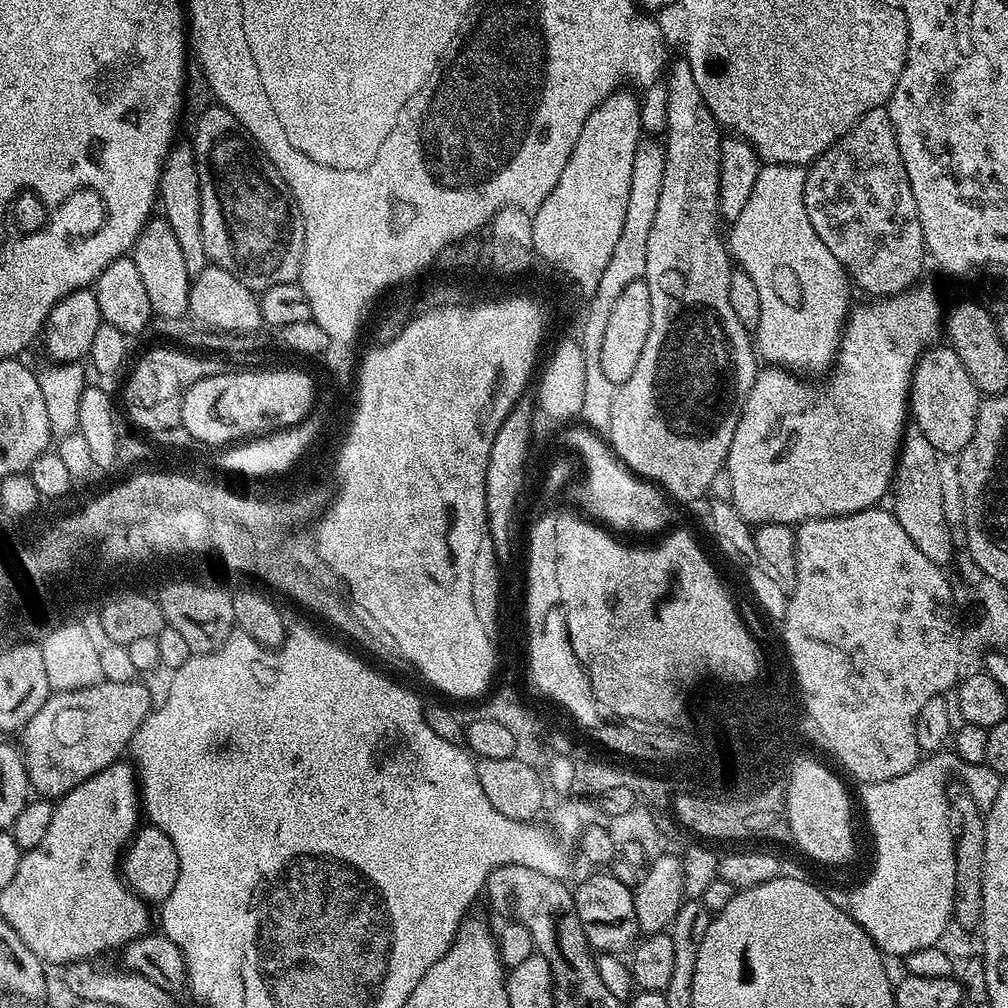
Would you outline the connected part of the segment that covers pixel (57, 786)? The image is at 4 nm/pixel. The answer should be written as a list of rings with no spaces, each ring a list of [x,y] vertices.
[[[103,679],[98,684],[74,690],[53,691],[47,702],[26,722],[19,733],[18,743],[24,753],[24,765],[28,771],[28,782],[33,793],[44,798],[59,798],[66,795],[74,786],[86,782],[94,774],[106,770],[125,755],[132,737],[144,725],[149,712],[153,711],[152,692],[139,679],[130,682],[110,682]]]

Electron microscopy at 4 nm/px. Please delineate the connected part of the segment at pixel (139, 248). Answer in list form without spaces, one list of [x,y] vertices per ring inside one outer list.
[[[153,218],[136,239],[130,253],[134,266],[138,266],[138,274],[146,285],[146,294],[150,298],[150,306],[156,316],[178,318],[188,316],[188,299],[192,289],[192,280],[186,270],[186,261],[182,258],[182,250],[178,247],[178,238],[174,238],[174,230],[163,218]]]

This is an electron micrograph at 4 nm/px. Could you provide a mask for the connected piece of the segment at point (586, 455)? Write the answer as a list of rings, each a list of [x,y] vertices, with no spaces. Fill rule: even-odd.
[[[580,422],[561,428],[564,428],[560,432],[561,446],[566,451],[573,452],[584,467],[584,473],[576,484],[580,490],[580,496],[576,500],[584,500],[584,508],[588,508],[588,512],[596,512],[596,516],[612,520],[612,524],[616,524],[616,534],[633,532],[636,536],[656,538],[673,527],[672,519],[676,516],[675,510],[672,509],[674,504],[660,485],[631,472],[616,457],[611,444],[601,433]]]

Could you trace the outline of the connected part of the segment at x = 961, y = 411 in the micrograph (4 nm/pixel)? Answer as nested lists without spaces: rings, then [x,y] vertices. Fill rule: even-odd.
[[[933,346],[920,357],[912,375],[910,416],[926,439],[940,454],[958,454],[974,438],[974,426],[982,403],[982,393],[974,386],[974,378],[966,374],[966,366],[950,346]]]

